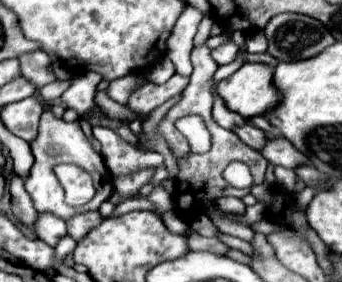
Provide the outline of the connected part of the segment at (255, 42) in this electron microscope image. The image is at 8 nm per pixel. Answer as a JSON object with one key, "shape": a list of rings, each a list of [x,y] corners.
{"shape":[[[251,32],[247,36],[247,52],[267,52],[267,38],[263,32]]]}

